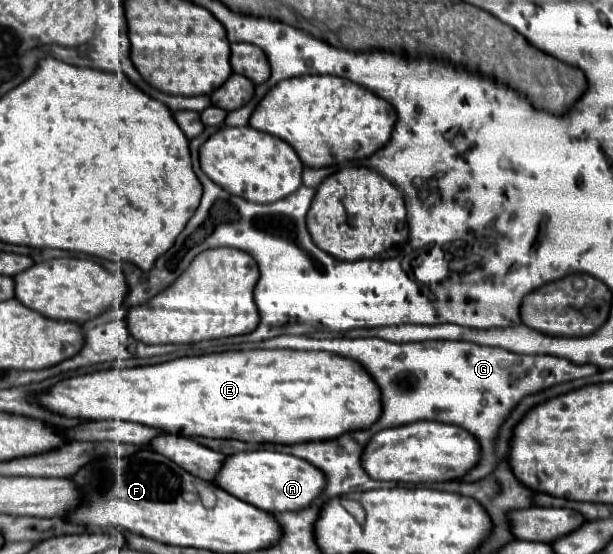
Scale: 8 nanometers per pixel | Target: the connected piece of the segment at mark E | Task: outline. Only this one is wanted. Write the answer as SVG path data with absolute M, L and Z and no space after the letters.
M240 350L206 356L176 358L156 366L126 370L102 370L58 382L52 390L38 394L38 404L70 418L86 420L128 420L160 428L176 436L204 436L242 440L252 444L302 444L334 440L346 432L368 430L382 414L382 396L378 384L352 358L332 352L300 350Z

